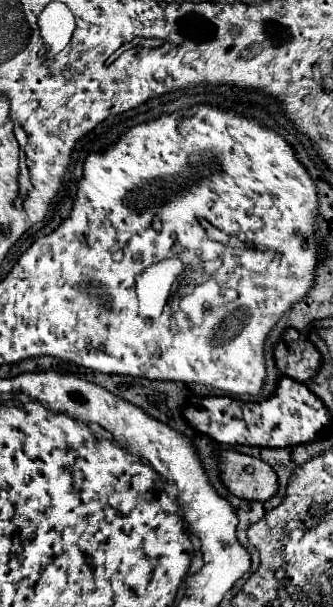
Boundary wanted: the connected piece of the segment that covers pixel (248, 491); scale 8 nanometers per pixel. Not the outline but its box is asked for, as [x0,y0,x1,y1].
[220,449,278,501]

